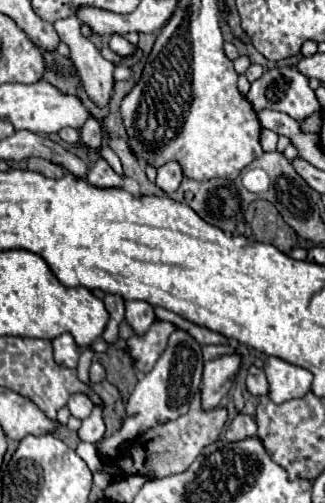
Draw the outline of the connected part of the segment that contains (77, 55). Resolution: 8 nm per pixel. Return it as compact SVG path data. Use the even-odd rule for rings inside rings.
M77 16L57 20L53 26L61 42L71 48L71 62L79 72L87 96L99 108L105 108L111 100L113 90L113 62L107 62L95 44L81 34L81 22Z

